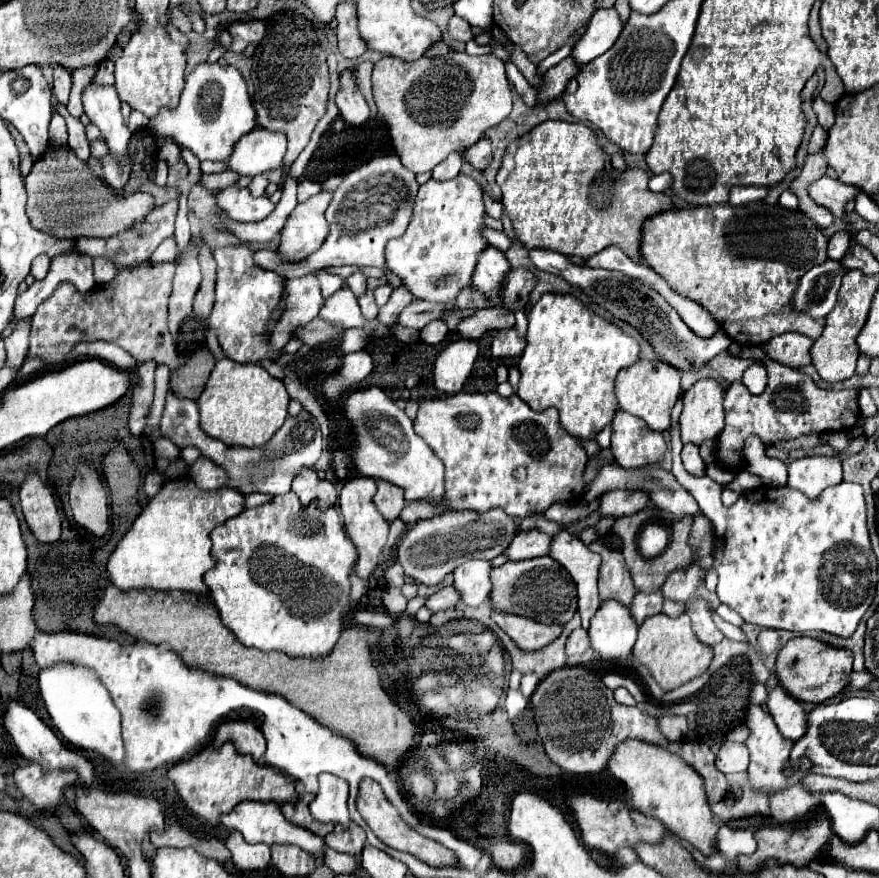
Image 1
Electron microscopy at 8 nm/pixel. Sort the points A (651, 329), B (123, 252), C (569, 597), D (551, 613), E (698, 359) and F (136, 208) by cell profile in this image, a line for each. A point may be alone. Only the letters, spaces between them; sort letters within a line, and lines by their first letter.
A E
B
C D
F

